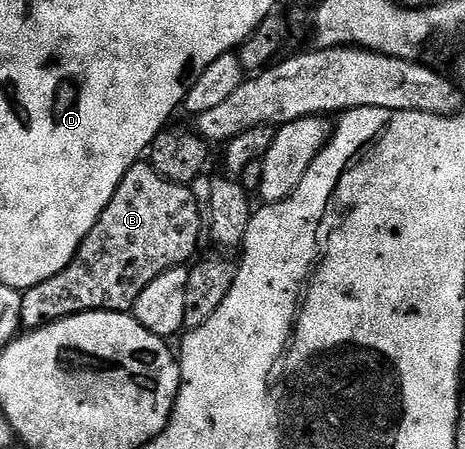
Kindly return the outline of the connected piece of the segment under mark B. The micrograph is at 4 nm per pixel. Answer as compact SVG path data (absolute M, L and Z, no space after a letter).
M140 161L133 164L129 173L125 173L111 203L101 213L97 225L79 247L74 261L61 269L61 273L49 277L49 281L41 281L26 288L23 294L24 305L21 308L22 326L34 329L70 315L103 308L108 311L127 311L134 308L137 297L141 297L141 293L145 293L145 287L151 281L157 281L161 273L171 267L184 266L188 262L186 259L194 260L199 238L205 235L205 211L204 208L203 211L199 208L199 199L191 190L188 184L167 179L150 162Z

